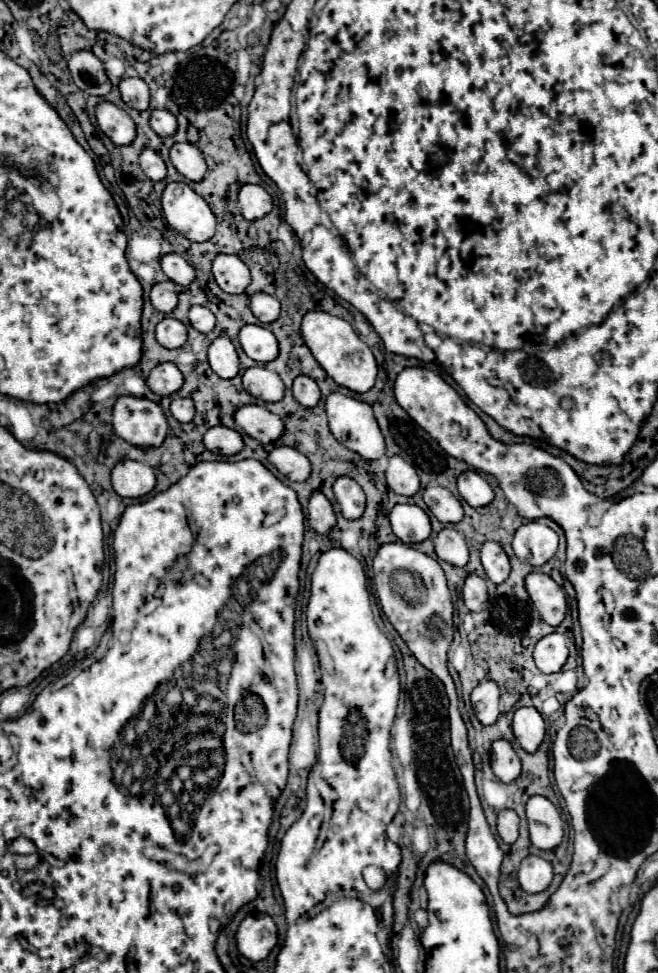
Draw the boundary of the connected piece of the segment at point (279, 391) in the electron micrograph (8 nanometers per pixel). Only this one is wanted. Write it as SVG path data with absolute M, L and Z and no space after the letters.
M260 365L246 369L246 373L242 375L242 383L250 395L254 395L256 399L262 399L262 401L280 401L286 391L280 375L268 371L266 367L260 367Z

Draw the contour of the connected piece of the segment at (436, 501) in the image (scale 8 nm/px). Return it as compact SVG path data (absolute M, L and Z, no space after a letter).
M428 485L424 489L424 503L432 511L432 515L442 523L458 523L464 517L462 503L440 485Z

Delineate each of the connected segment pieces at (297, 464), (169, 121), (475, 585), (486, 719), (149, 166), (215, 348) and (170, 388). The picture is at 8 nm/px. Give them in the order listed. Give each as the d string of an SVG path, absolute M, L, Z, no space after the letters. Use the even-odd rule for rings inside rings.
M276 447L274 451L270 451L268 461L274 463L274 467L290 481L306 481L312 471L308 457L294 447Z
M154 109L154 111L152 111L150 125L152 125L152 129L154 129L160 137L170 137L170 135L174 135L176 129L178 129L176 117L174 117L170 111L164 111L164 109Z
M468 575L466 583L462 587L462 597L466 607L472 613L478 613L484 609L484 603L488 601L488 589L486 589L486 581L480 579L478 575Z
M482 681L472 691L472 707L482 725L494 725L500 717L500 691L494 681Z
M144 149L142 151L140 167L146 173L146 177L152 179L152 181L162 181L166 177L166 163L164 163L164 159L152 149Z
M218 337L208 347L208 363L212 371L222 379L232 379L240 371L240 359L238 353L228 337Z
M160 363L150 371L150 377L146 379L146 383L156 395L166 397L176 393L184 385L184 375L174 363Z

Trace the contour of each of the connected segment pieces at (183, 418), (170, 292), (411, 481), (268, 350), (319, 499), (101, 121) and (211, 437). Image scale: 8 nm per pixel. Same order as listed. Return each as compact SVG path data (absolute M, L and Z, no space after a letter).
M176 397L176 399L172 401L172 405L170 405L170 411L172 411L172 415L174 415L176 421L180 421L180 423L190 423L196 409L194 409L192 399Z
M170 281L156 283L150 291L150 301L152 301L154 309L158 309L162 313L172 313L178 303L178 295L174 291L174 285Z
M398 455L390 459L390 465L386 469L386 481L392 491L406 497L412 497L420 489L420 479L416 475L416 469Z
M244 325L240 331L240 343L244 353L258 363L268 363L278 355L276 337L270 329L260 325Z
M316 491L310 497L310 505L308 505L308 525L316 533L320 533L320 535L326 535L336 525L336 515L334 515L332 503L320 491Z
M100 103L96 107L96 121L102 133L108 135L116 145L128 145L136 137L136 125L132 117L114 103Z
M212 427L204 435L204 445L206 445L206 449L210 449L212 453L218 453L218 455L236 455L242 451L244 441L242 441L242 435L234 429Z

